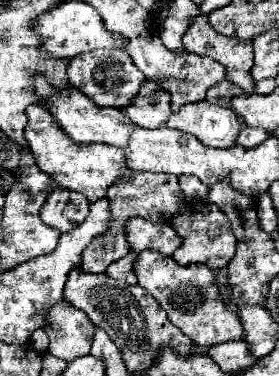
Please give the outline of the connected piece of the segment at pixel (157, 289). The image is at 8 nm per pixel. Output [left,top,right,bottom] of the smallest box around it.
[134,250,242,348]

